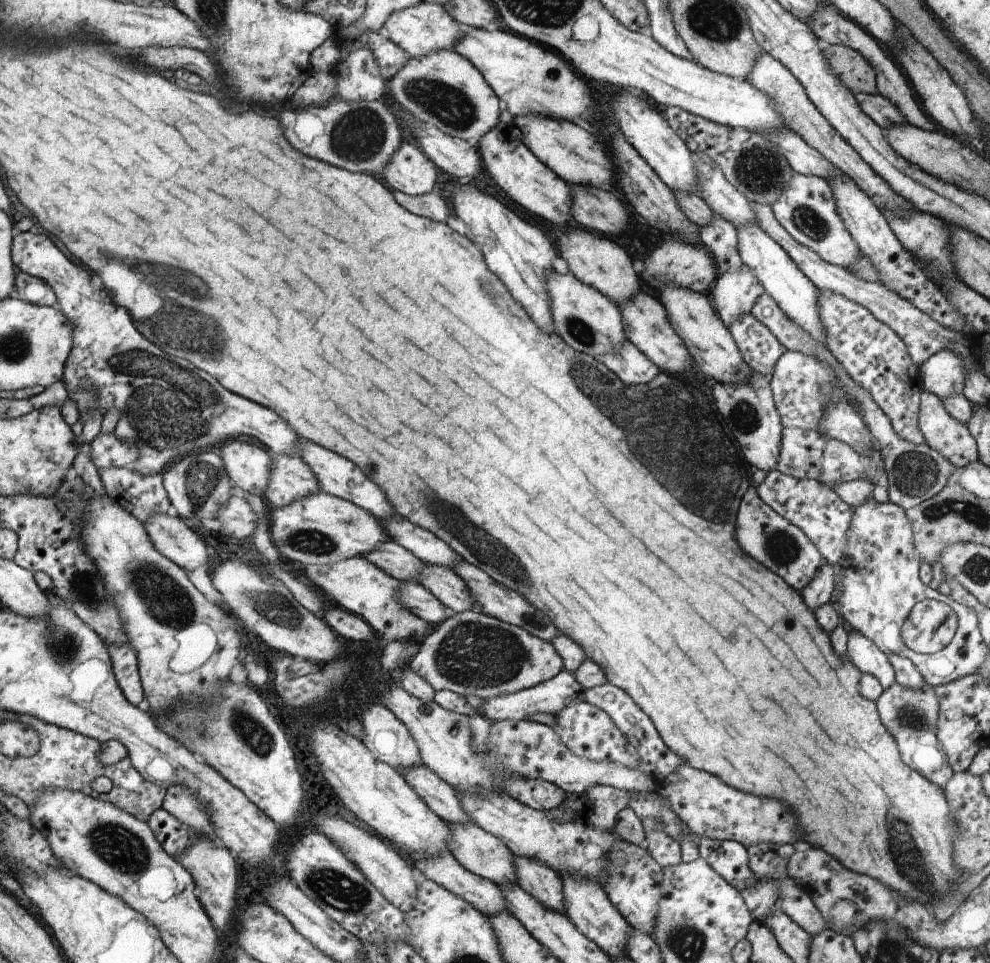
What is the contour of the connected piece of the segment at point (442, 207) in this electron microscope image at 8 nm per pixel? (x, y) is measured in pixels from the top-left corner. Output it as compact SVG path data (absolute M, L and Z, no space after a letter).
M400 190L394 191L396 201L409 212L418 216L426 216L436 222L450 223L448 221L450 208L444 200L436 194L409 195Z

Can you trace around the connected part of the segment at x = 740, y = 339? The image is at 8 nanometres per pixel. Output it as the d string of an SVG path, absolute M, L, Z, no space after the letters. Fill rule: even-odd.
M751 312L738 316L728 327L737 341L744 365L770 379L776 362L787 348Z

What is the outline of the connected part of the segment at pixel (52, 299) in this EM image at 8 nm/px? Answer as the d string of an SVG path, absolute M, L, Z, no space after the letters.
M19 271L17 274L15 296L29 303L58 307L54 289L44 279L23 273L22 271Z

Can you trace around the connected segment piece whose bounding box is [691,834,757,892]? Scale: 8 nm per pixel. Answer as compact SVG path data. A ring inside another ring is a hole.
M694 834L691 839L699 846L699 856L740 892L757 882L757 876L749 866L746 847L742 843L719 841Z

